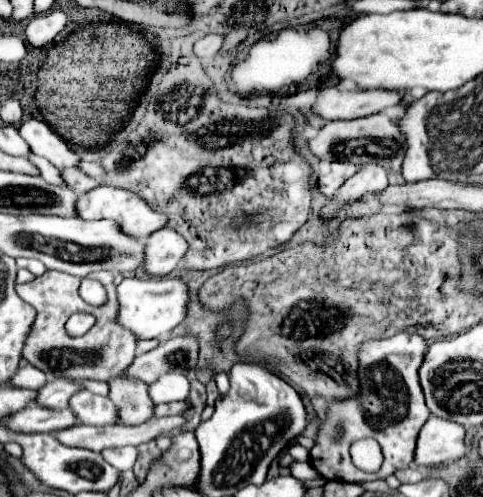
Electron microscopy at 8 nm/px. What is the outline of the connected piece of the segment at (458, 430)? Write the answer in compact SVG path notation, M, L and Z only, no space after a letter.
M429 417L423 425L419 439L417 439L417 451L415 451L415 463L417 465L441 465L441 463L453 463L465 455L465 433L467 429L459 423Z

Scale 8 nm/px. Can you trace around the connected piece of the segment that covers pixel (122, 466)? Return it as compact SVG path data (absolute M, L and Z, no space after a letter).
M115 447L115 449L103 451L103 457L107 457L107 461L111 461L111 465L119 471L133 469L137 455L139 455L137 447Z

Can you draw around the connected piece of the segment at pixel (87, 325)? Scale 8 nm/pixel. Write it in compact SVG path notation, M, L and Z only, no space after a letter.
M77 313L77 315L73 315L67 321L67 333L71 333L71 335L85 335L93 327L93 323L95 323L95 319L91 315Z

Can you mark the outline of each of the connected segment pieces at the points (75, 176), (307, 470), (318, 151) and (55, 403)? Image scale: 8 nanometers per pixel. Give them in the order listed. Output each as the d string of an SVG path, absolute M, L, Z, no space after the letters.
M75 165L75 167L67 167L67 169L61 169L61 173L62 172L65 183L67 183L73 191L89 191L99 185L97 181L78 169L77 165Z
M293 463L291 465L291 475L301 479L301 481L315 481L315 479L323 479L315 467L311 463Z
M375 113L363 119L353 121L329 121L317 137L309 141L309 149L323 161L349 161L349 163L375 163L389 173L401 171L401 161L407 151L407 141L397 125L397 119L391 119L383 113Z
M55 377L53 381L49 381L45 387L39 389L39 405L47 405L49 409L67 409L69 407L69 399L83 391L85 387L73 379L61 379Z

